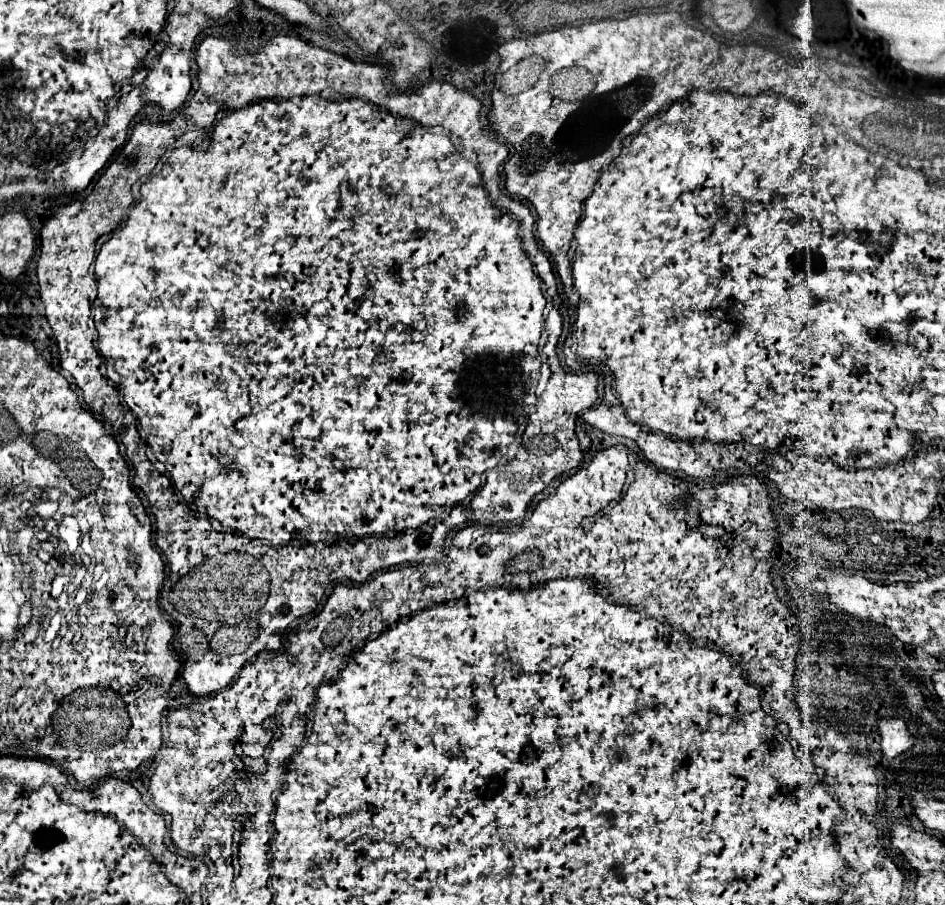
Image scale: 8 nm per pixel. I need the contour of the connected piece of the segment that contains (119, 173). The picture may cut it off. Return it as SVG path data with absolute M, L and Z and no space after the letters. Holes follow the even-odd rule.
M206 36L206 38L202 40L202 44L196 49L195 61L198 65L198 82L200 82L200 88L198 88L198 92L190 98L190 102L188 102L188 106L186 106L186 110L184 110L184 114L182 114L182 120L176 122L176 130L172 128L174 122L172 122L172 124L160 124L160 126L150 124L150 122L138 122L138 124L134 126L134 132L132 132L130 140L124 144L124 148L120 148L120 152L116 154L116 158L114 158L114 160L110 162L110 166L104 170L104 174L100 176L100 180L98 180L96 186L94 186L94 190L92 190L82 202L76 202L76 200L74 200L74 202L70 202L70 204L66 204L66 206L58 206L56 212L44 222L44 228L42 228L42 234L40 234L40 251L36 274L38 274L40 298L42 298L44 308L46 308L46 318L48 318L48 322L50 322L54 334L56 334L56 344L58 344L58 348L60 348L60 362L62 362L62 368L68 370L68 372L74 376L78 388L82 390L82 396L84 396L86 406L92 408L94 412L98 412L104 420L108 420L110 426L112 426L112 430L120 434L120 440L122 440L122 444L126 446L126 456L132 460L132 466L134 466L134 486L136 486L138 490L144 492L144 496L146 496L149 501L152 513L156 516L156 546L158 546L160 552L168 558L168 564L170 564L170 578L168 578L168 580L170 580L170 582L176 582L176 584L164 584L164 588L162 588L162 602L160 602L160 608L162 608L164 612L168 612L168 614L172 616L174 624L176 624L176 636L174 636L172 646L174 646L174 652L176 652L178 660L182 662L182 676L184 676L184 682L186 682L188 690L190 690L194 696L208 696L208 694L212 694L212 692L216 692L216 690L226 688L226 686L232 682L234 674L240 672L240 668L244 666L244 662L248 662L248 660L250 660L252 656L256 656L258 652L262 652L262 650L278 650L280 644L282 644L282 632L284 632L284 628L287 628L292 620L296 620L296 618L300 618L300 616L306 616L306 614L314 612L316 606L318 606L320 600L322 600L322 594L324 594L326 586L328 586L330 582L344 579L354 582L363 582L373 574L374 568L372 568L372 570L366 570L366 568L370 568L370 564L368 564L370 560L366 560L366 556L362 558L362 554L360 554L360 546L358 546L358 544L360 544L362 540L356 540L356 542L352 541L352 543L350 541L338 542L338 540L344 540L344 538L364 538L364 536L380 536L380 534L390 532L390 530L402 532L404 528L420 528L420 526L426 524L428 520L444 520L444 518L446 518L444 512L448 510L448 506L452 506L452 502L462 502L464 498L468 498L470 494L474 494L478 488L480 488L480 490L476 492L476 496L474 496L474 500L472 500L472 508L476 510L476 500L478 500L478 512L484 512L484 510L488 510L488 502L492 502L492 498L504 498L504 494L532 494L532 496L534 496L534 494L542 492L542 490L544 490L544 488L546 488L558 474L570 474L572 470L580 468L580 464L582 464L582 450L580 450L578 436L576 436L576 416L578 416L578 412L588 410L588 408L594 406L594 402L596 402L596 398L598 398L598 392L596 392L598 378L596 378L594 372L588 372L588 374L566 373L560 365L555 349L562 332L563 319L558 310L562 304L562 300L559 297L557 287L553 286L549 288L548 294L554 305L545 319L545 330L548 331L548 338L546 344L542 348L542 353L547 356L547 364L550 367L552 375L548 381L548 388L544 390L544 394L542 394L540 398L536 397L536 394L534 394L534 390L536 390L536 386L538 386L538 380L540 380L540 366L542 366L542 362L538 360L538 340L540 340L540 334L542 334L542 328L544 328L542 310L544 310L544 306L546 306L546 298L542 296L542 290L540 290L540 278L534 274L534 270L532 270L532 262L530 262L530 258L528 258L528 256L524 254L524 250L522 250L522 242L520 242L520 234L518 234L518 232L520 232L520 230L518 230L520 224L518 224L510 214L506 214L506 212L502 214L498 208L494 208L492 202L488 200L488 194L486 194L484 186L482 186L482 178L484 178L484 182L486 182L486 186L490 188L490 192L496 192L496 190L492 190L492 186L500 186L500 166L504 164L504 160L506 160L506 156L508 156L508 148L506 148L506 146L504 146L504 144L502 144L490 130L486 130L486 126L484 126L484 122L482 122L482 118L480 118L480 102L478 102L472 94L468 94L468 92L464 92L464 90L458 90L458 88L454 88L454 86L448 84L448 82L436 82L436 80L434 80L434 82L432 82L432 80L429 81L427 84L424 84L424 86L420 86L418 90L396 92L396 90L392 90L392 88L386 84L386 78L384 78L384 72L382 72L380 66L352 62L352 60L348 60L348 58L344 58L344 56L338 56L338 54L334 54L334 52L330 52L330 50L316 48L316 46L304 42L304 40L296 38L296 36L276 36L276 38L272 38L266 46L262 46L258 52L248 52L248 50L244 50L244 48L240 48L240 46L234 46L234 44L232 44L230 40L226 40L226 38ZM220 109L229 110L230 113L224 116L222 120L218 120L210 132L204 132L202 136L198 136L190 146L180 146L180 148L176 148L176 150L170 154L168 162L162 166L162 170L160 170L158 174L154 174L150 180L146 180L146 182L140 186L140 198L138 198L136 204L132 206L134 198L132 198L130 188L134 186L136 180L140 180L142 176L146 176L146 174L150 174L150 172L154 170L154 166L158 164L160 156L166 152L168 144L176 140L176 138L174 138L174 132L176 132L176 136L182 134L180 124L186 122L186 124L194 124L196 128L212 126L212 122L214 122L214 118L216 118L216 114L218 114ZM425 126L439 126L439 134L433 133L432 128L427 128ZM450 134L454 134L454 136L460 138L461 153L463 153L463 149L472 149L478 154L478 168L476 168L472 162L468 162L460 152L456 152L456 148L454 148L453 144L454 140L451 139ZM110 232L112 232L112 236L104 242L104 246L100 248L100 252L98 252L98 256L96 256L96 282L94 282L94 278L90 278L90 266L92 266L92 262L94 262L94 252L96 252L94 248L96 248L96 242L98 242L102 236L110 234ZM96 286L98 286L98 294L96 294L98 304L94 302L96 316L92 316L90 290L96 290ZM100 354L104 356L104 364L106 365L106 374L108 374L108 378L114 382L115 387L122 390L120 392L122 392L121 394L124 398L124 402L126 402L126 406L128 406L134 414L132 414L130 410L124 410L124 406L120 406L118 390L116 390L114 386L110 386L110 384L102 378L102 374L98 372L98 368L100 368L100 364L102 364L102 356L100 356ZM534 405L536 406L536 412L530 416L530 422L528 422L528 426L526 426L528 412L530 412L530 408ZM516 418L518 418L518 434L520 434L520 432L524 430L524 426L526 426L526 430L524 430L524 434L522 434L522 444L520 444L520 448L518 448L518 454L516 454L516 458L510 460L504 468L500 468L500 470L498 470L498 468L490 470L490 466L496 466L496 464L506 456L506 448L510 446L510 442L514 440L514 434L516 434ZM136 420L140 422L140 428L142 428L142 432L144 432L146 442L150 444L150 448L152 448L152 452L154 452L154 458L166 466L166 474L174 480L174 486L182 492L184 500L186 500L190 506L196 506L198 512L206 514L208 518L218 520L222 526L226 526L226 528L230 528L230 530L236 530L236 532L232 534L231 532L224 534L214 532L214 528L210 526L210 522L208 522L206 518L196 518L196 516L192 514L192 510L190 510L186 504L178 504L178 502L176 502L176 498L174 498L174 488L172 488L172 484L170 484L170 478L168 478L166 474L156 474L156 472L152 470L152 462L146 458L144 448L140 446L140 440L138 440L136 434L134 434L134 432L136 432L136 430L134 430ZM484 470L490 470L490 472L488 472L488 478L484 478L484 486L480 486L480 476L482 476ZM249 538L268 540L272 546L266 546L266 544L262 544L258 539ZM296 538L298 538L300 542L308 542L308 544L318 544L318 542L322 542L322 544L332 544L332 542L336 542L336 544L322 547L319 550L318 546L304 546L304 544L302 544L302 546L280 546L280 544L288 544L288 542L292 542L292 540L296 540ZM260 610L263 612L269 611L271 616L270 614L268 614L268 616L262 616Z

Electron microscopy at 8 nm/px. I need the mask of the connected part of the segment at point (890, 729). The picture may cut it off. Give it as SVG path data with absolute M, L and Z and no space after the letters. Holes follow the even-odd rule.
M880 718L878 720L878 730L884 730L884 738L882 738L882 754L884 760L892 760L902 752L908 752L914 748L914 738L908 732L908 726L902 718ZM884 726L884 728L880 728Z

